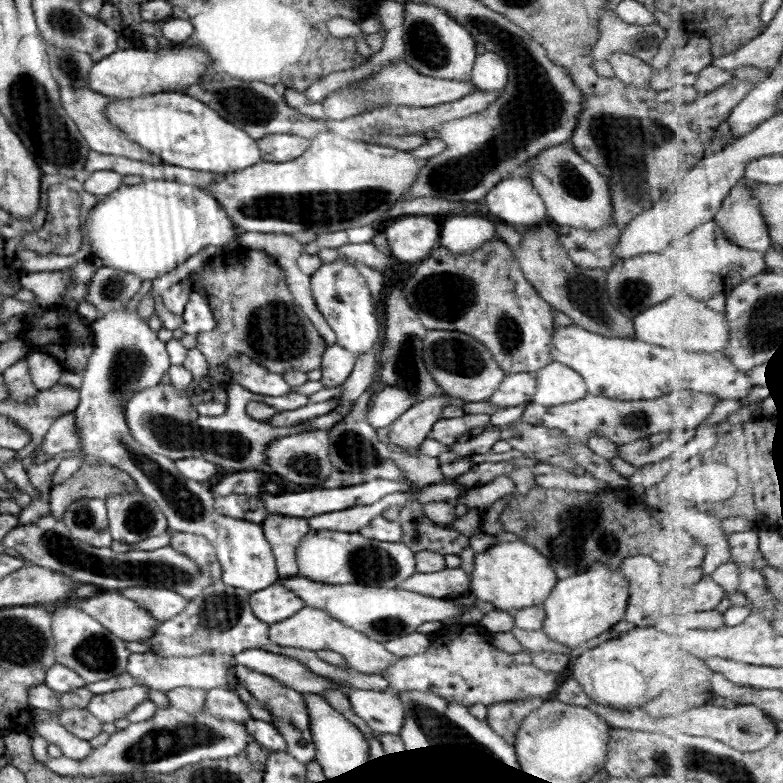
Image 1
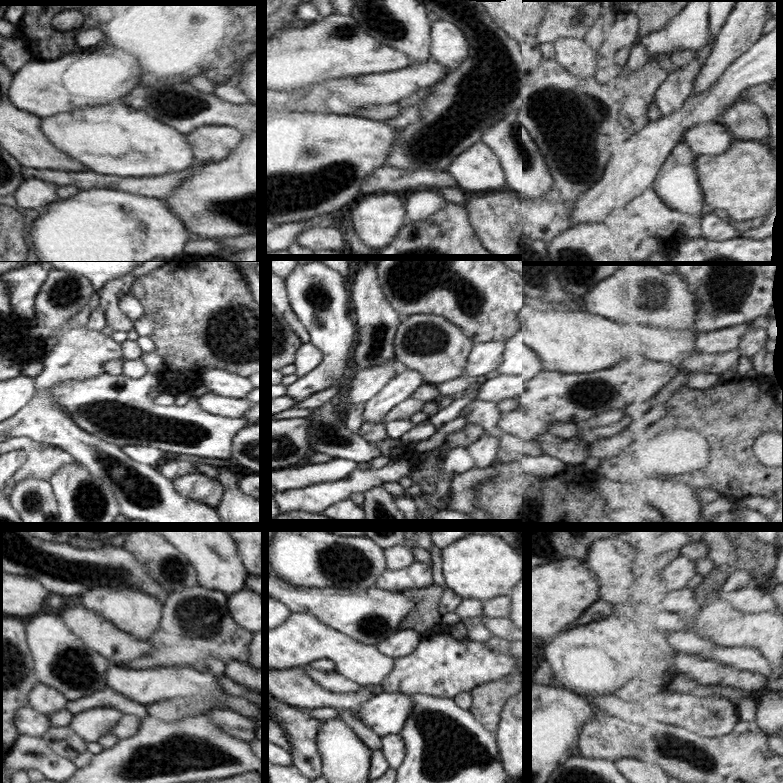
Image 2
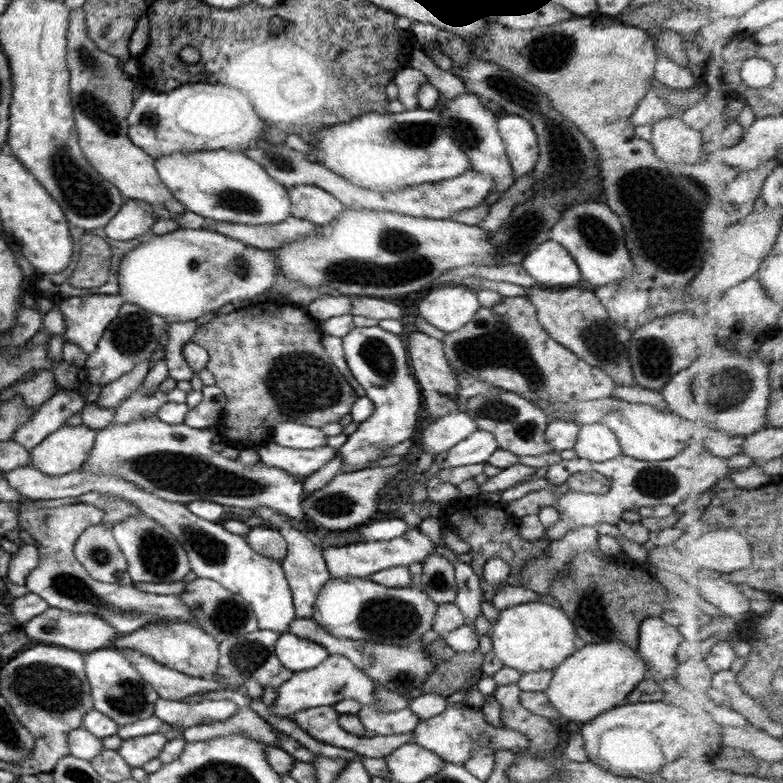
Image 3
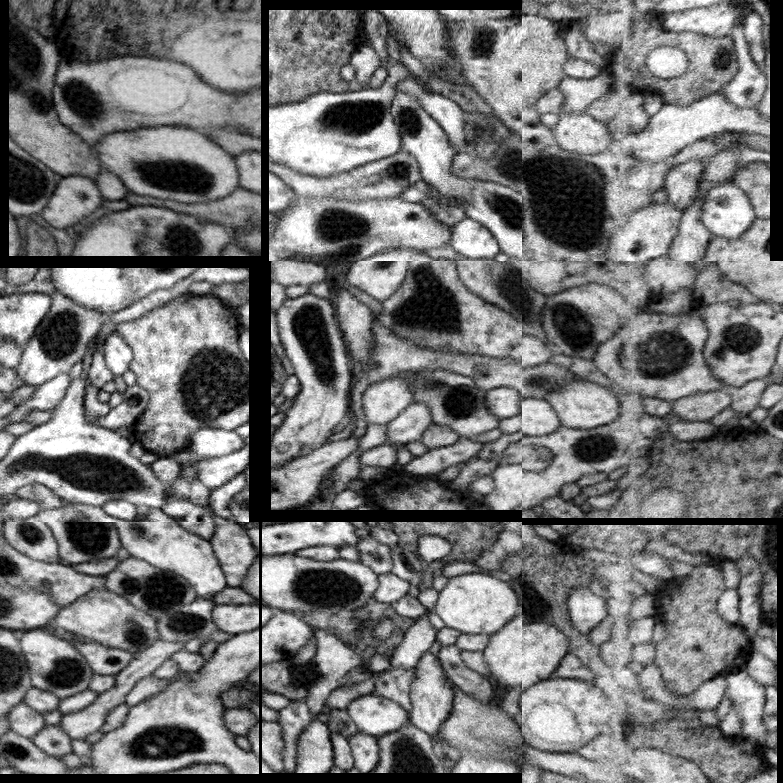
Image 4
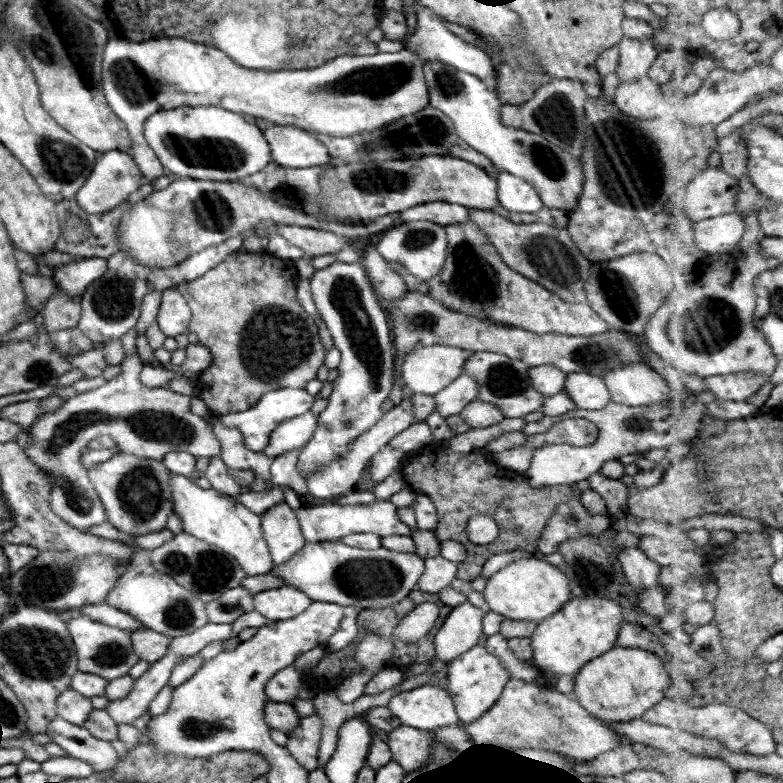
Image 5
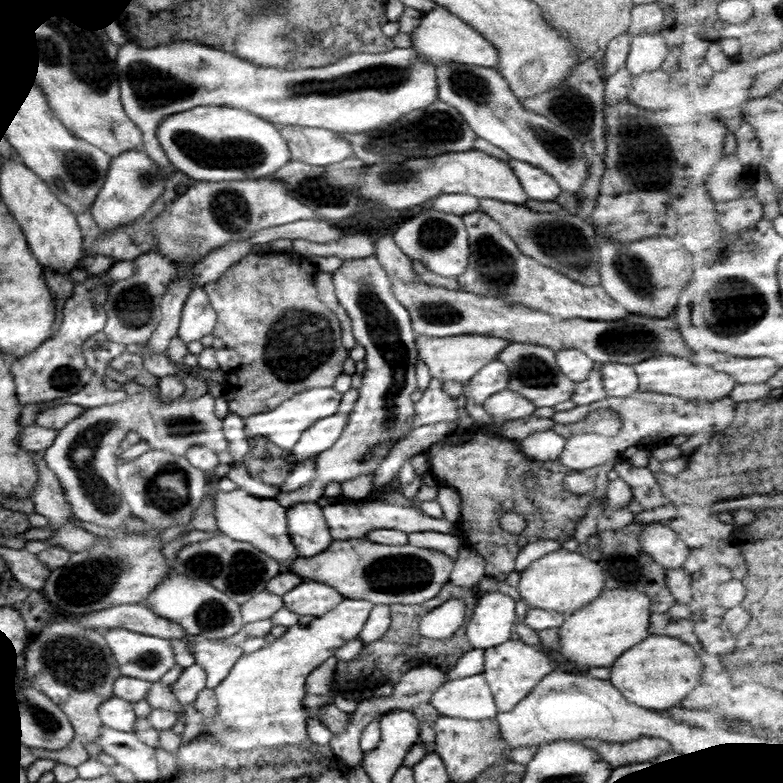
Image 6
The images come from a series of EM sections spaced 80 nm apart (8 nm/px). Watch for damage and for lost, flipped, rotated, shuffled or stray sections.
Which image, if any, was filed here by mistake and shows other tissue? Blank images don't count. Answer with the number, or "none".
none

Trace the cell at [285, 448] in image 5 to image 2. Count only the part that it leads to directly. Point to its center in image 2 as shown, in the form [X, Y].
[228, 407]

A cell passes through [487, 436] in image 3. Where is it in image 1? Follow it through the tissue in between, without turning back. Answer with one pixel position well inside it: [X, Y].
[409, 431]

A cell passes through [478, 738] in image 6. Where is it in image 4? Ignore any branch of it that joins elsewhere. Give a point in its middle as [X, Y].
[364, 751]

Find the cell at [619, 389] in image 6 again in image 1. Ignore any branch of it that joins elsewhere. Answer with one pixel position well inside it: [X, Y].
[556, 385]

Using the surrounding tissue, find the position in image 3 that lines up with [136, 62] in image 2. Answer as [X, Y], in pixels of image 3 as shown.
[244, 107]

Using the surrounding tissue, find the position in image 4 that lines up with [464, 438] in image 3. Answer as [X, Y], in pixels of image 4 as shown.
[392, 417]

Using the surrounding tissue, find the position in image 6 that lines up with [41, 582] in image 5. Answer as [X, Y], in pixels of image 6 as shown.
[72, 588]

